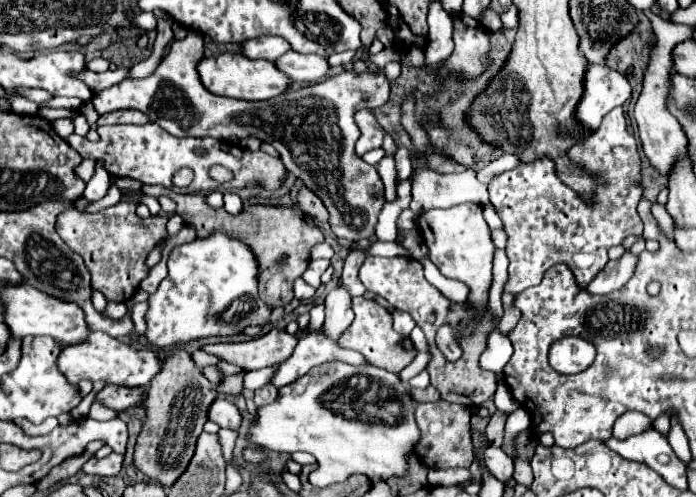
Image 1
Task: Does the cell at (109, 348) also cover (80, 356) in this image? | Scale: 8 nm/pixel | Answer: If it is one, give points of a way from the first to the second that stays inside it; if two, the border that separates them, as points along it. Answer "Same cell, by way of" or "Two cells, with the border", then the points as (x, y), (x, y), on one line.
Same cell, by way of (93, 352)

